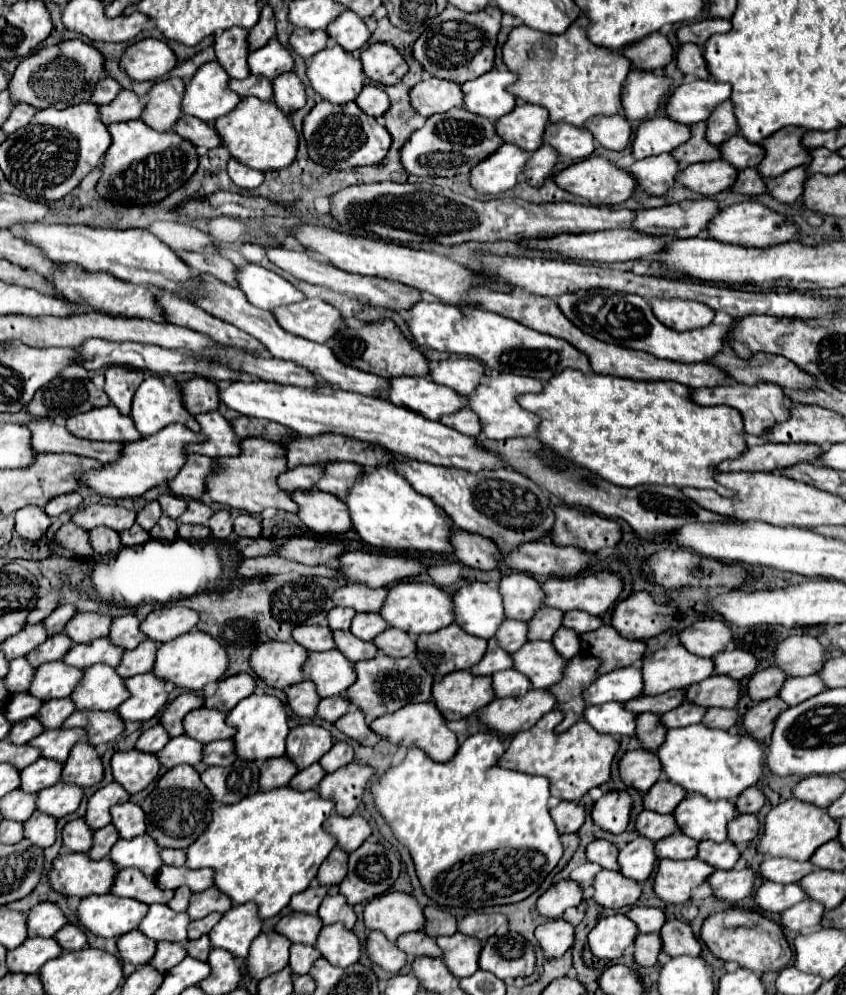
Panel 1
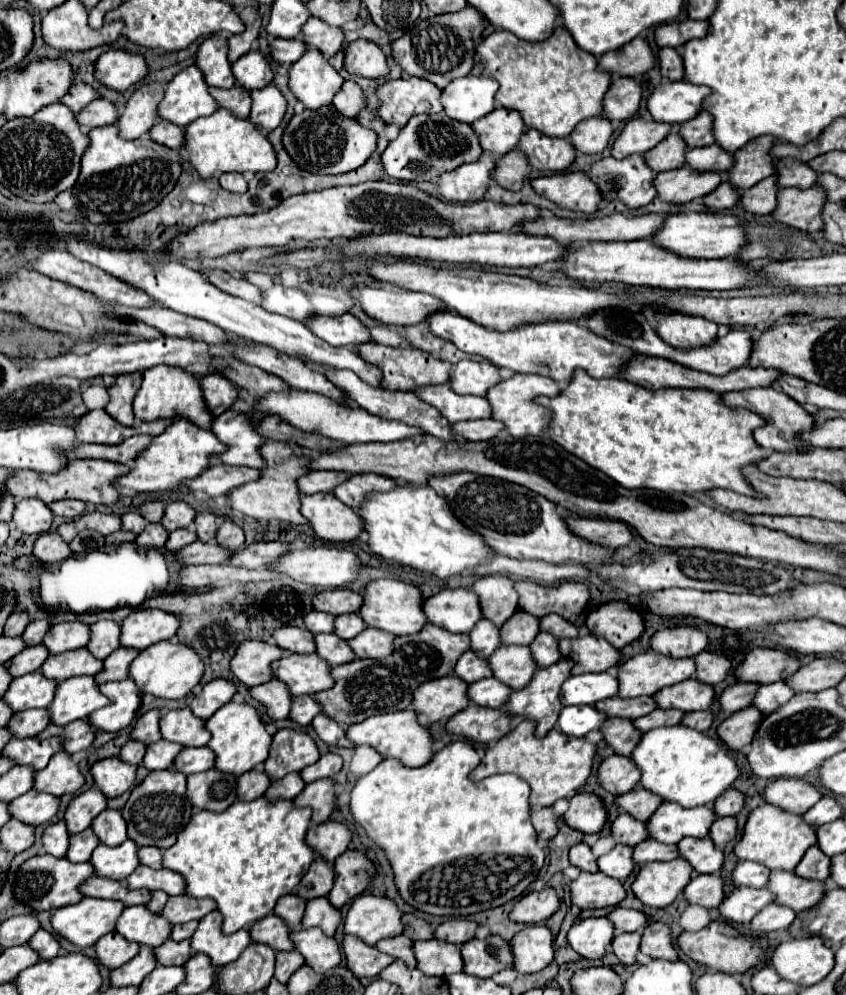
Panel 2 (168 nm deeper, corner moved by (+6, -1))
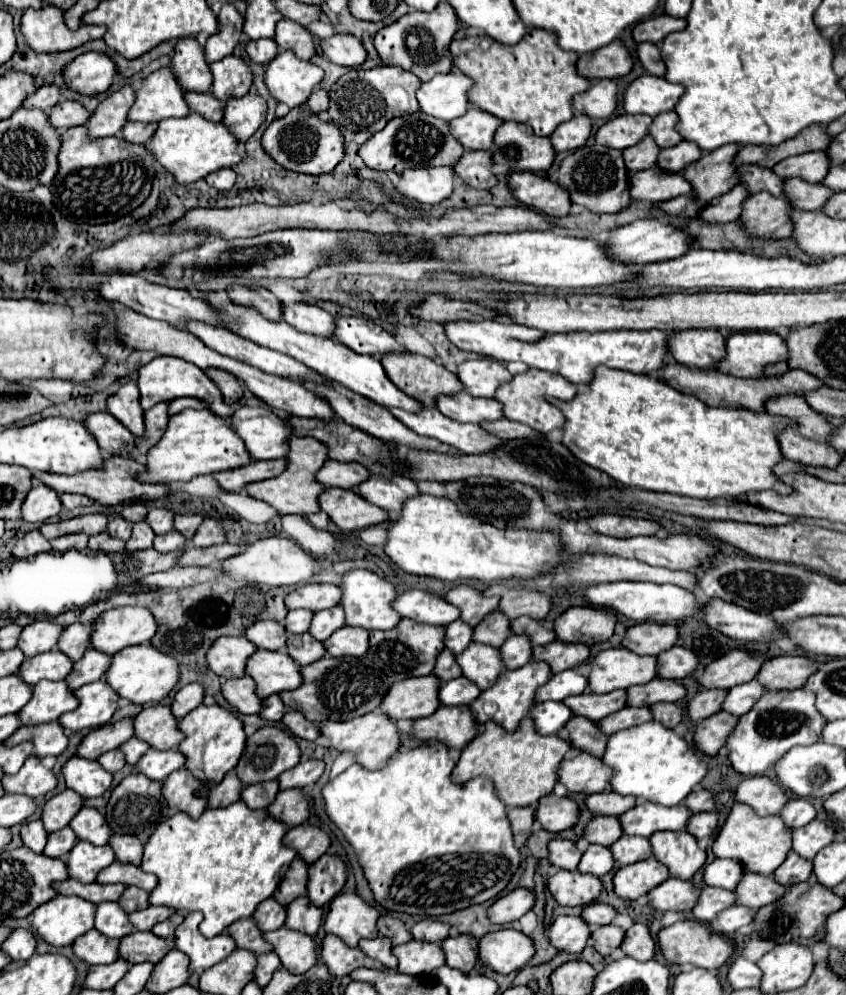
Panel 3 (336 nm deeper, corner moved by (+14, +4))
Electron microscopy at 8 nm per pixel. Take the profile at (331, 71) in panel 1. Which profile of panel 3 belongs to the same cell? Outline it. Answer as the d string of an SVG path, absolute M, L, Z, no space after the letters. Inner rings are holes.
M280 51L266 65L266 85L270 93L290 109L304 105L324 79L324 71L312 61L296 57L294 51Z

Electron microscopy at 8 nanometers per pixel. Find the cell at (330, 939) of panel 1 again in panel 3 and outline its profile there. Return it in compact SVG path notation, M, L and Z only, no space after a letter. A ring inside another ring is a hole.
M276 929L270 933L264 933L266 941L274 945L274 951L278 953L282 965L290 969L290 973L306 973L310 967L318 961L318 947L314 939L306 933L294 931L294 929Z

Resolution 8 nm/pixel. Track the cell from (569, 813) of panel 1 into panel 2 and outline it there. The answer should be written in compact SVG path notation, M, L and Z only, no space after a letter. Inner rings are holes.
M540 808L532 812L532 824L538 832L538 842L546 844L558 832L558 818L554 816L552 808Z

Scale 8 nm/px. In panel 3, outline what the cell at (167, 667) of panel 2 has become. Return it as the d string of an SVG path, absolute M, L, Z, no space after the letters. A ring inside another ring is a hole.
M134 645L130 649L122 649L112 657L112 665L106 673L106 683L116 689L120 697L130 699L132 703L160 703L180 681L180 665L174 657L158 651L148 645Z

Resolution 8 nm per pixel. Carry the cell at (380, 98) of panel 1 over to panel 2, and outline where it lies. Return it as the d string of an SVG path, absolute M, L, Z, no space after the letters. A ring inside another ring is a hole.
M348 80L342 84L342 88L338 90L338 94L334 96L332 100L332 106L342 114L342 116L348 116L348 118L356 118L358 112L366 106L366 98L362 94L362 88Z

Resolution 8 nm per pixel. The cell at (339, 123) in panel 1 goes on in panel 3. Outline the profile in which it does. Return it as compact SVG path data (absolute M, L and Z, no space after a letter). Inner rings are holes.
M308 105L294 107L286 117L274 119L262 137L264 151L284 169L308 175L332 173L332 169L344 159L344 135L332 121L320 119Z

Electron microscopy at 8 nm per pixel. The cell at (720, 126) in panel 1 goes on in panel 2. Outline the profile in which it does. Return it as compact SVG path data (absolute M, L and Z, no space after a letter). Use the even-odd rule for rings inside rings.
M702 110L702 112L698 112L690 122L682 122L678 134L680 134L680 138L686 142L688 148L714 144L712 118L710 118L710 114L708 114L706 110Z

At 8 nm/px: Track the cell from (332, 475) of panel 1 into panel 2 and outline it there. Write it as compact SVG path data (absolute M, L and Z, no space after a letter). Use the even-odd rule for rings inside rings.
M354 474L344 484L334 488L334 496L340 498L346 506L360 510L362 502L366 502L366 494L374 490L392 490L398 486L394 478L378 476L378 474Z

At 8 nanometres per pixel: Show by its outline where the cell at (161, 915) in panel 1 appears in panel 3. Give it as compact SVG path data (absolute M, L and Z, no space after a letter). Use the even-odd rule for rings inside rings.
M100 903L98 913L96 913L96 923L94 927L112 939L126 937L128 933L134 931L134 925L128 919L128 913L122 909L120 903Z

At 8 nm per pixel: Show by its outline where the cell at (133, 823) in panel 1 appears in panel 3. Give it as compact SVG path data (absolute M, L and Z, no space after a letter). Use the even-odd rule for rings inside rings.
M82 807L74 817L74 821L70 821L70 827L80 839L90 841L94 845L106 845L112 837L106 817L98 809L90 809L90 807Z

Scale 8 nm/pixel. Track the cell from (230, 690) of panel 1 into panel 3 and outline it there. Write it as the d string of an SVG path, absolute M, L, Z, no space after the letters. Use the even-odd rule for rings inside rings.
M190 683L176 693L172 703L172 713L176 719L182 719L192 709L202 705L202 701L204 701L204 687L200 683Z

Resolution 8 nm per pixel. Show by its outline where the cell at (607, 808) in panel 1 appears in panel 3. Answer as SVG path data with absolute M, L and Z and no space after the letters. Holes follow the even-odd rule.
M552 793L540 799L540 805L536 809L536 819L542 823L546 831L572 829L580 819L580 807L576 801Z

